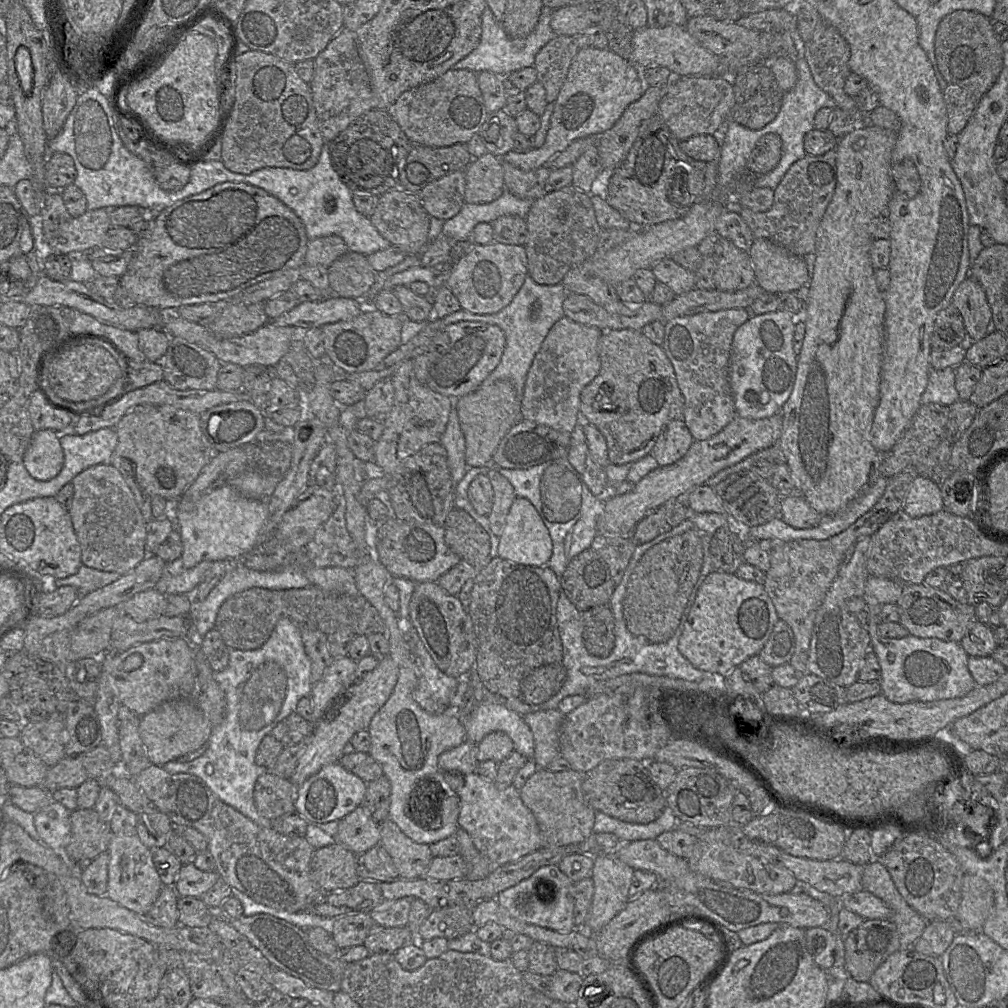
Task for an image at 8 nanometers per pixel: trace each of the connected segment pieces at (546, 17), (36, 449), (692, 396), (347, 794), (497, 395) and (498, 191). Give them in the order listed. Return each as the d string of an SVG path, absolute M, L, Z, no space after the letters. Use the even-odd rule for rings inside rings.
M543 5L542 13L533 31L525 38L514 39L506 34L502 20L497 20L487 6L482 15L482 35L479 45L470 54L457 62L452 69L470 70L474 73L488 71L506 78L515 71L526 67L534 67L537 53L555 36L550 26L553 10L555 9Z
M51 429L36 431L24 455L23 463L36 480L49 481L55 478L64 465L60 434Z
M744 308L705 311L665 322L662 348L673 365L684 397L683 420L694 440L707 440L736 417L729 384L729 363L735 331L751 313Z
M339 762L328 764L296 788L295 813L308 823L339 821L362 805L366 789L367 783Z
M500 380L488 386L479 386L473 392L455 400L465 438L465 462L468 468L482 467L492 463L492 456L507 432L521 420L521 401L508 381Z
M491 153L473 159L464 173L465 203L491 203L505 191L502 159Z

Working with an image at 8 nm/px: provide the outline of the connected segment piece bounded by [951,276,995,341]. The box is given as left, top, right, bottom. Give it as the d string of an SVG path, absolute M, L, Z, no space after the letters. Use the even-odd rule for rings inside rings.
M967 277L955 290L951 304L960 312L967 336L980 341L988 333L995 331L991 318L991 308L982 286Z

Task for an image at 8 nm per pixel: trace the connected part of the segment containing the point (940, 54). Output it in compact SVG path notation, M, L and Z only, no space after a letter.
M957 10L938 25L935 35L937 66L948 84L955 84L982 98L995 84L1003 68L1002 42L997 37L991 18L969 10Z

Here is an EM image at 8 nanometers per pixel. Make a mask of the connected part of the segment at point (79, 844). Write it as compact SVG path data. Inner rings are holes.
M77 808L70 814L71 833L64 847L65 854L78 865L85 865L107 852L109 842L114 835L109 823L104 822L95 811L91 809Z

